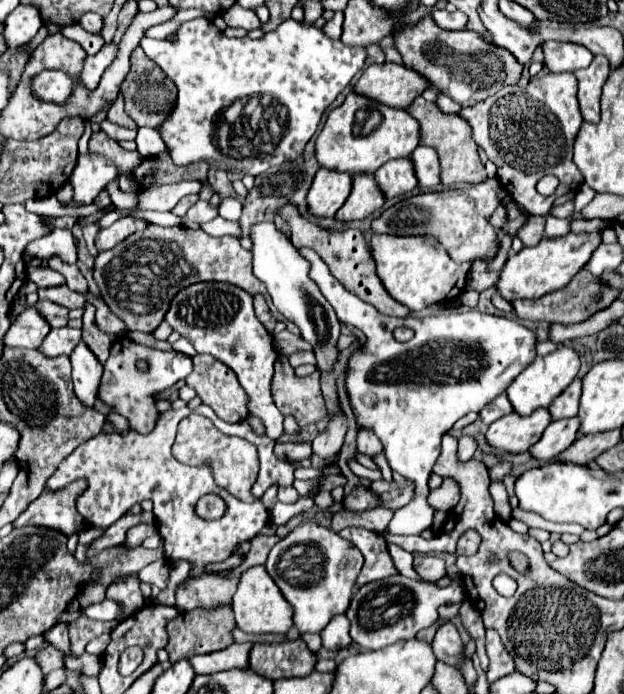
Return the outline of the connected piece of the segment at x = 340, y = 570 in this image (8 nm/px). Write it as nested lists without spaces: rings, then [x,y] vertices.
[[[305,521],[271,549],[265,567],[295,609],[295,629],[299,633],[321,633],[333,615],[347,611],[355,579],[363,567],[363,555],[353,543],[341,539],[331,529]]]

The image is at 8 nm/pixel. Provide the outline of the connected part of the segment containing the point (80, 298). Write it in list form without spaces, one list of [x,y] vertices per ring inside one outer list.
[[[61,285],[61,287],[49,287],[49,289],[37,289],[37,295],[39,295],[39,301],[45,301],[45,299],[47,299],[47,301],[59,303],[59,305],[69,307],[69,309],[85,307],[87,301],[89,301],[89,295],[71,291],[67,285]]]

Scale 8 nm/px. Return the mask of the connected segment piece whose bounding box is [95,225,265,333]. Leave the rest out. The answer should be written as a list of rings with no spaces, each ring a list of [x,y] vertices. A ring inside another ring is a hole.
[[[149,225],[145,231],[135,231],[125,241],[115,245],[109,251],[103,251],[95,259],[95,281],[101,289],[103,301],[109,305],[109,309],[127,325],[127,331],[145,331],[153,333],[163,317],[165,311],[169,311],[169,303],[173,301],[173,295],[177,291],[199,283],[199,281],[227,281],[231,285],[237,285],[245,289],[247,293],[265,293],[265,285],[253,275],[251,269],[251,251],[245,251],[237,237],[211,237],[203,233],[201,229],[189,229],[185,225],[177,227],[159,227]]]

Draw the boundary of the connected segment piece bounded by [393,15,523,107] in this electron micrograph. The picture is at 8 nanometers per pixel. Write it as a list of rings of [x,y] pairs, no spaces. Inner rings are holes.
[[[425,15],[415,25],[405,25],[393,33],[395,49],[403,57],[403,65],[425,75],[439,93],[445,93],[461,107],[475,105],[507,85],[517,85],[521,79],[523,65],[513,59],[509,51],[503,47],[485,43],[481,35],[473,31],[445,31],[437,27],[437,23]]]

